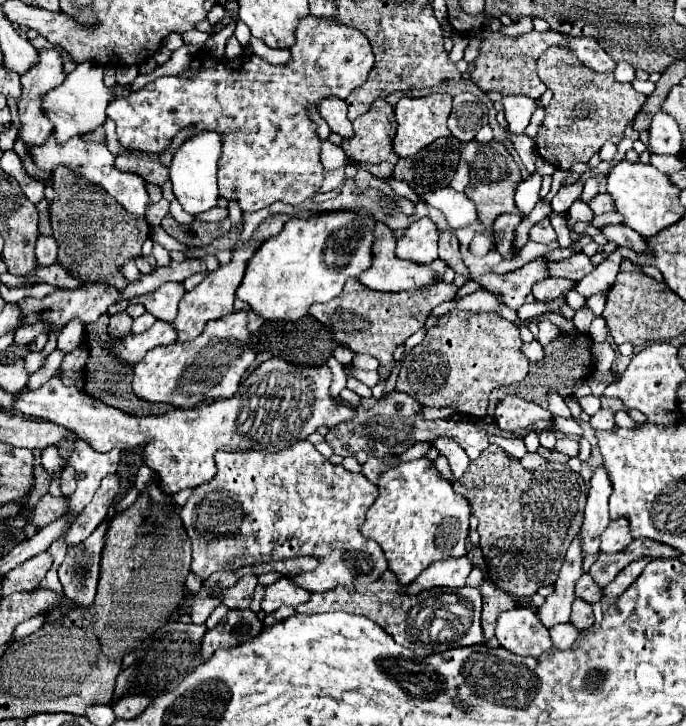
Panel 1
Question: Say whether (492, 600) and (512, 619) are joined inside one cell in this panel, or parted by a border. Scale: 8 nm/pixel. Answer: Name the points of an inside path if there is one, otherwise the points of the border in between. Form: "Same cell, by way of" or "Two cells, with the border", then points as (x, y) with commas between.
Two cells, with the border (494, 636), (496, 630), (495, 624), (497, 623), (497, 618), (499, 617), (499, 614), (507, 610), (514, 610), (518, 606)

